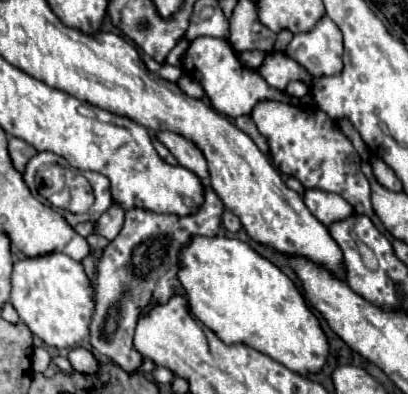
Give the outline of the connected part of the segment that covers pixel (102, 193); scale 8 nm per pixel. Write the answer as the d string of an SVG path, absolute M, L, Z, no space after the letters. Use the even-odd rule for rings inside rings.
M83 172L83 176L89 180L89 184L93 188L95 202L93 202L93 206L85 214L81 214L81 222L97 220L113 204L111 190L109 190L109 180L103 174L97 174L97 172Z

